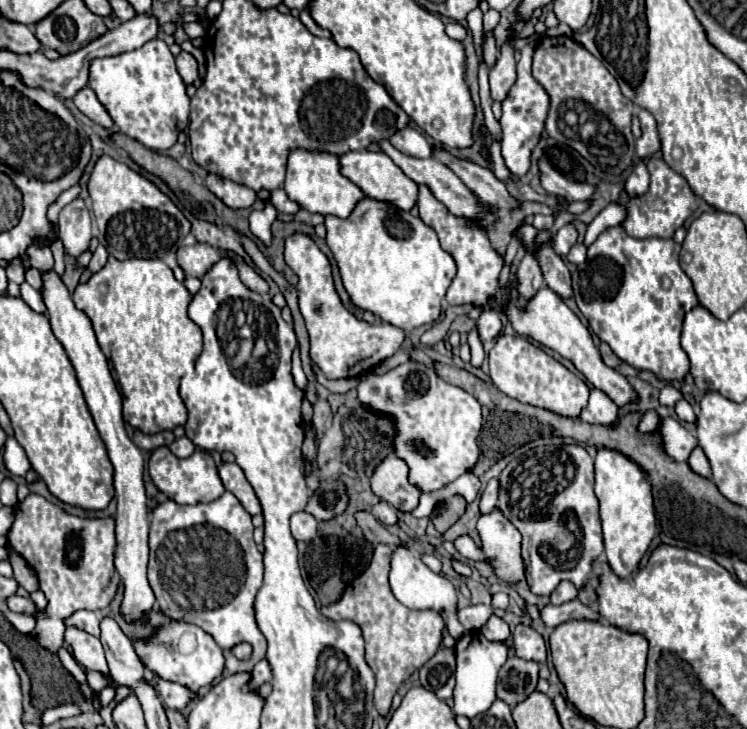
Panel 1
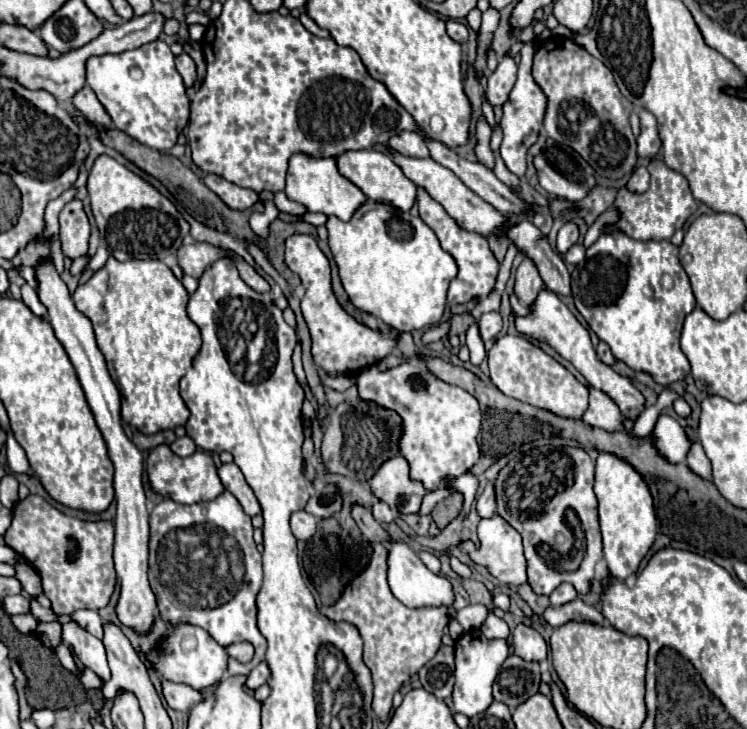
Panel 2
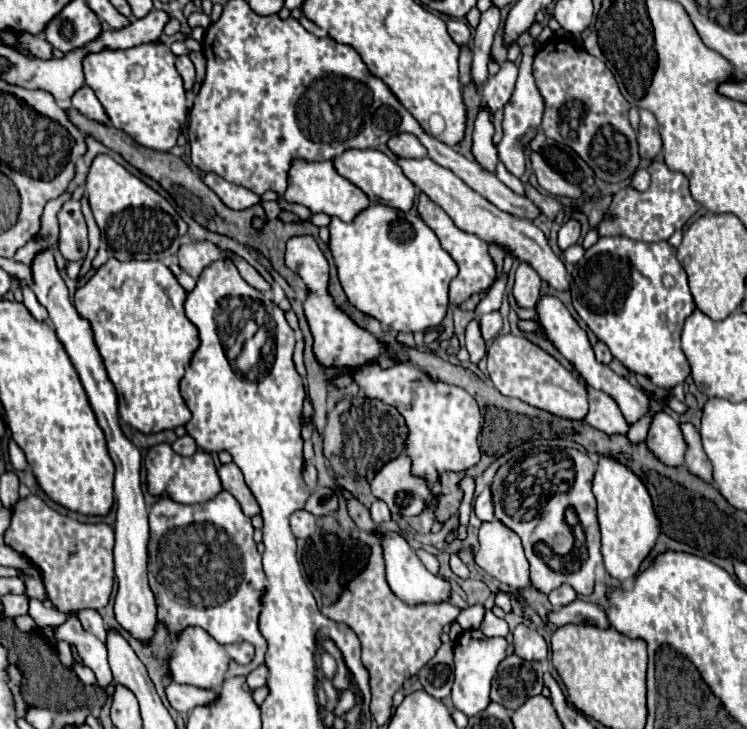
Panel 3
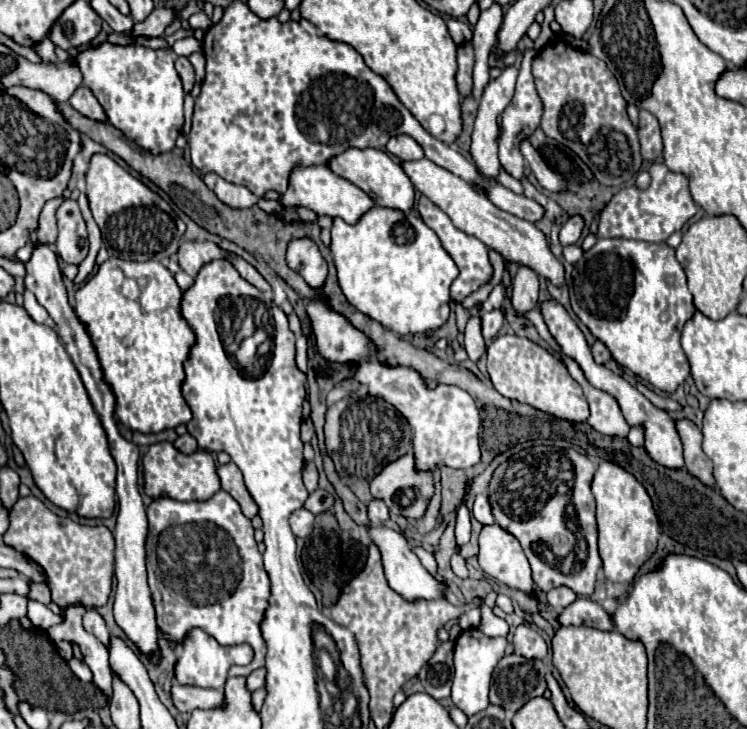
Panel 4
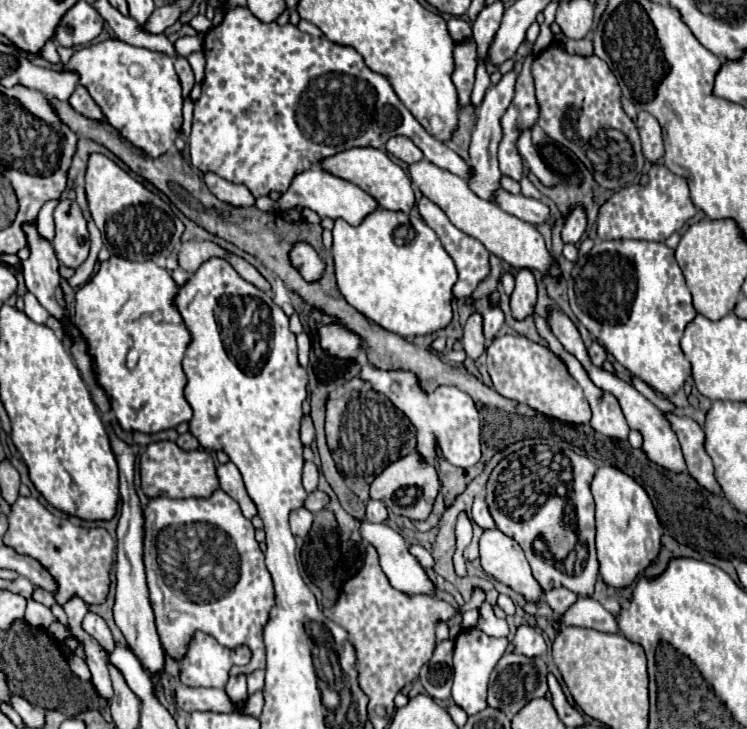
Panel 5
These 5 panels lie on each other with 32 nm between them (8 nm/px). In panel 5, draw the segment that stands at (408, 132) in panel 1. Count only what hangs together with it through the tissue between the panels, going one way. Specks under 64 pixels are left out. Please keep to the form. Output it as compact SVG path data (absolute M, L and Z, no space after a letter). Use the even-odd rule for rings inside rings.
M406 136L390 138L386 142L386 150L388 150L388 154L392 154L398 160L402 160L404 164L412 164L412 162L418 162L418 160L424 158L422 150L412 140L408 140Z

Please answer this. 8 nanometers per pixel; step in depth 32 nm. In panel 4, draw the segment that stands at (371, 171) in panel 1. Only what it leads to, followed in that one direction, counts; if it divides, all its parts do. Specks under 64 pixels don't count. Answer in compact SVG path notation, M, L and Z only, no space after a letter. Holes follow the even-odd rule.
M350 148L350 150L342 152L340 156L334 156L328 164L330 164L330 168L338 176L350 180L360 190L364 190L374 200L374 204L378 204L378 206L396 208L396 210L402 210L402 212L410 212L410 208L414 206L414 194L416 194L416 190L414 190L410 178L404 174L402 166L396 164L382 150L374 150L374 148L364 148L364 150Z

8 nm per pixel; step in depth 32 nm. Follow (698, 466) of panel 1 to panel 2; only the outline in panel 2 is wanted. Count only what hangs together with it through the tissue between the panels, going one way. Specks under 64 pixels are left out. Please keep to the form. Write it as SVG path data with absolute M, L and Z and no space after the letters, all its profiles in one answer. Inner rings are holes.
M694 440L692 448L690 448L686 464L688 464L688 466L690 466L690 470L692 470L692 472L696 472L698 476L702 476L702 478L706 478L706 480L710 480L710 478L712 478L712 466L708 464L708 458L704 456L704 450L700 448L698 440Z

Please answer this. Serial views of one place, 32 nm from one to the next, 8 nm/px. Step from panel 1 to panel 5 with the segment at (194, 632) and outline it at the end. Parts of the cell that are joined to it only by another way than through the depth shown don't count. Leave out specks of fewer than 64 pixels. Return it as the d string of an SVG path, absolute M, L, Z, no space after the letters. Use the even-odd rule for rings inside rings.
M196 632L184 660L180 660L180 682L190 684L192 688L224 688L232 666L228 648L220 646L212 636Z

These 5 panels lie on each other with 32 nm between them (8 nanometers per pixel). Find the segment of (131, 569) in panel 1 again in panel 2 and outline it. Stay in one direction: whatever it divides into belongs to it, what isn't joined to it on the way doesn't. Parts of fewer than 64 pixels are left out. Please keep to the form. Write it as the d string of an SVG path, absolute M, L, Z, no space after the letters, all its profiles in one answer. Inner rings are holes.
M44 260L36 268L38 276L38 296L42 304L48 308L48 320L54 328L56 338L62 342L70 362L76 368L80 386L86 394L88 406L94 414L94 420L104 436L104 442L108 446L108 456L114 464L114 490L116 490L116 502L118 502L118 512L114 518L116 524L116 544L114 544L114 564L116 564L116 574L120 578L120 600L116 606L116 614L124 626L134 628L136 632L146 632L152 626L154 618L154 608L156 608L156 596L148 584L148 508L146 508L146 496L144 496L144 486L142 486L142 452L130 442L122 428L122 418L120 418L120 392L114 384L114 380L108 374L106 360L96 346L94 330L90 320L76 310L70 292L58 272L54 270L50 260Z

